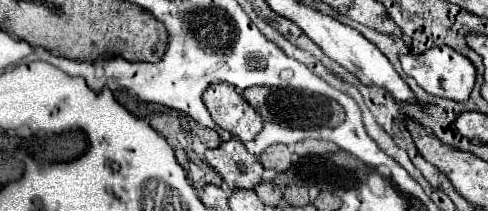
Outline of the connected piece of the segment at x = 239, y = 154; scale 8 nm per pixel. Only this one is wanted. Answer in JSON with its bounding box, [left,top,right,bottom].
[205,138,263,190]

